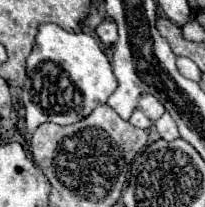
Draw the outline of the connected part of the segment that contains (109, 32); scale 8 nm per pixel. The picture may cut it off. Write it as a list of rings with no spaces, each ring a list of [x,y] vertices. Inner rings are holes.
[[[103,19],[95,31],[97,31],[97,37],[101,39],[101,43],[105,43],[105,45],[111,45],[117,41],[117,25],[113,25],[113,21],[109,21],[109,19]]]

